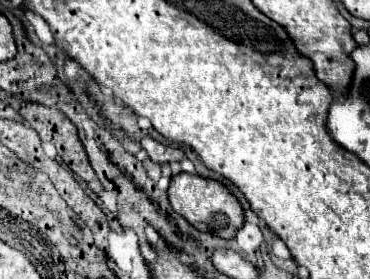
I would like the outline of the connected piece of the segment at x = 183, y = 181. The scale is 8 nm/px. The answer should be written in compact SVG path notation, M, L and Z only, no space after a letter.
M180 172L180 174L172 176L170 188L168 188L168 198L170 198L174 212L184 216L200 232L208 232L208 234L220 236L224 240L230 240L244 226L244 212L242 212L238 200L220 182L206 180L198 174Z

